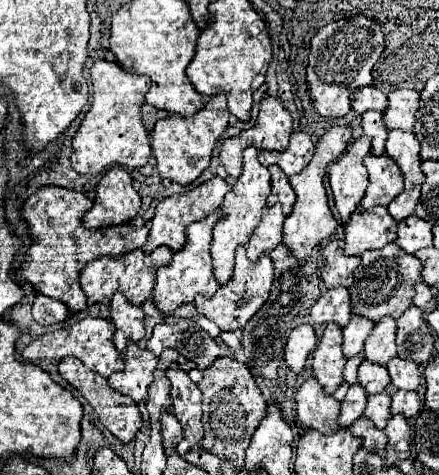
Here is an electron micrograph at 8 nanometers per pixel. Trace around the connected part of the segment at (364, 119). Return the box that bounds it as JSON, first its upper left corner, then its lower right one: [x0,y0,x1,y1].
[361,111,387,155]

